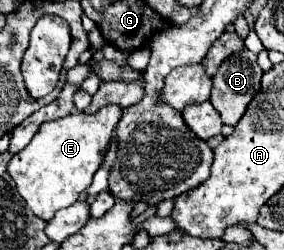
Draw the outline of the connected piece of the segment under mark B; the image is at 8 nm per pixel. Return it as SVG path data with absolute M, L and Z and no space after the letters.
M247 48L234 53L222 62L213 78L212 99L210 101L226 125L236 125L240 121L248 103L252 101L252 97L260 89L260 77L262 77L262 69L258 67L257 55Z

